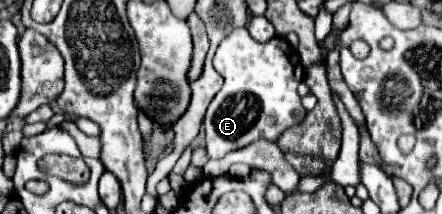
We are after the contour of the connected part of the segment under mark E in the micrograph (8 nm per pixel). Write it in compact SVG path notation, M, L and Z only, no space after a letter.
M247 28L231 30L231 34L221 40L213 66L225 78L225 84L211 100L203 122L209 158L223 158L227 152L239 150L259 138L277 142L285 128L305 118L305 108L297 94L305 68L297 58L297 50L285 38L275 36L261 44L249 36Z

